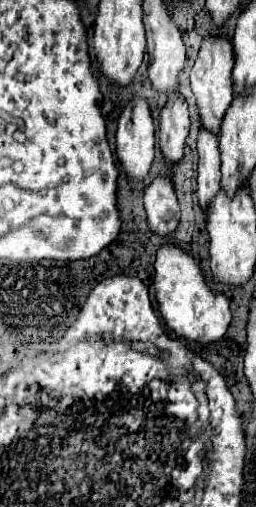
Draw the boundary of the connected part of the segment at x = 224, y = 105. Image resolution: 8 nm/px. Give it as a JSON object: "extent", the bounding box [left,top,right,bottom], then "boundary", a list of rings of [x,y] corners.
{"extent":[191,38,233,134],"boundary":[[[207,38],[199,50],[195,66],[191,68],[191,90],[197,98],[201,126],[211,134],[219,134],[223,116],[233,102],[231,94],[231,42],[225,38]]]}

